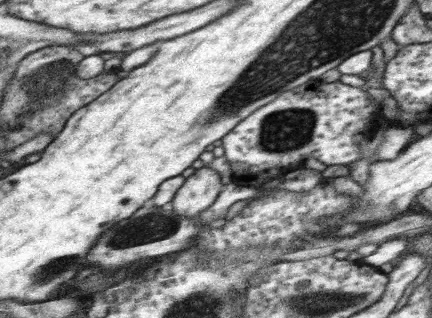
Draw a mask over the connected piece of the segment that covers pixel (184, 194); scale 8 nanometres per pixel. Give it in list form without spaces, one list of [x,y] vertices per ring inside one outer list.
[[[205,166],[195,171],[178,190],[173,205],[175,214],[183,218],[199,219],[201,212],[205,212],[220,195],[221,176]]]

